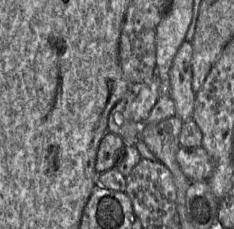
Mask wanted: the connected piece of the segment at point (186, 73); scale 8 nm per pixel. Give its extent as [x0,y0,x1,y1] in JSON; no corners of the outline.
[168,42,196,121]

